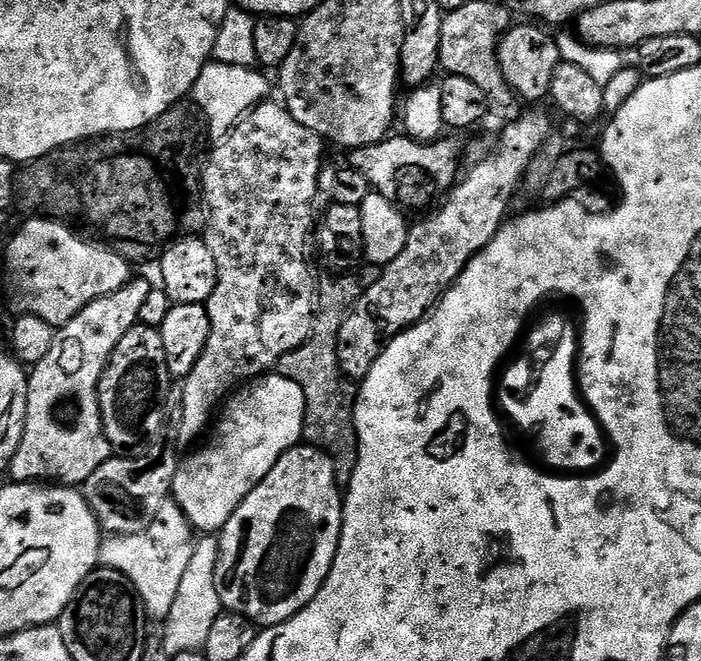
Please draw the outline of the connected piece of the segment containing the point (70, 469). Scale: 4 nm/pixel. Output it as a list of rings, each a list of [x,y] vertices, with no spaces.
[[[133,278],[126,286],[122,286],[122,290],[90,302],[86,310],[82,310],[69,324],[57,331],[54,346],[50,346],[50,354],[46,354],[46,358],[42,358],[42,362],[31,369],[28,377],[28,417],[22,446],[10,465],[13,481],[83,486],[90,474],[102,466],[102,462],[112,459],[114,453],[104,433],[104,419],[100,409],[100,379],[108,369],[108,360],[114,354],[118,342],[122,342],[128,331],[140,323],[142,306],[153,291],[152,284]]]

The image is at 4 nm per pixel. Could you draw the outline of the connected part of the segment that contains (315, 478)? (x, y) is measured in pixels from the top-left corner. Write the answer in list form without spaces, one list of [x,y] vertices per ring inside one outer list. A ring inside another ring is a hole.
[[[297,446],[290,449],[286,454],[282,454],[282,458],[278,458],[278,462],[274,466],[274,470],[270,470],[270,474],[266,474],[266,478],[262,478],[260,485],[241,502],[238,510],[234,510],[234,514],[226,522],[226,526],[220,529],[218,533],[220,549],[218,550],[218,562],[216,563],[216,585],[218,586],[218,598],[221,605],[229,612],[237,612],[246,618],[250,618],[258,626],[281,624],[292,616],[298,615],[317,596],[320,587],[326,582],[326,578],[336,561],[343,525],[344,496],[342,495],[342,486],[336,481],[336,463],[321,448],[311,446]]]

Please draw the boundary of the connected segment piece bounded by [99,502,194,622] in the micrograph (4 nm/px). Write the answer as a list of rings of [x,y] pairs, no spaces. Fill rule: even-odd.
[[[169,502],[158,510],[158,518],[154,518],[145,532],[129,536],[109,535],[101,543],[99,563],[126,574],[143,598],[149,617],[153,621],[163,622],[170,614],[170,606],[174,606],[174,598],[178,598],[178,586],[186,574],[186,566],[190,566],[193,547],[192,524],[179,505]]]

